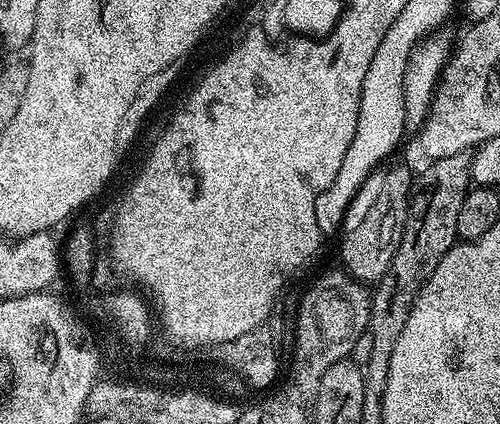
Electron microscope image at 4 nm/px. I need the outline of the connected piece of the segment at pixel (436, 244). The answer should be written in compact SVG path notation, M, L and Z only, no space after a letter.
M466 151L450 154L450 158L433 160L427 165L429 168L424 172L424 189L411 205L408 223L404 225L404 232L387 268L387 274L377 283L371 295L370 332L376 329L376 320L400 320L400 324L405 325L421 286L437 268L443 256L452 249L453 244L457 243L458 210L462 210L462 202L470 191L471 161L472 152Z

